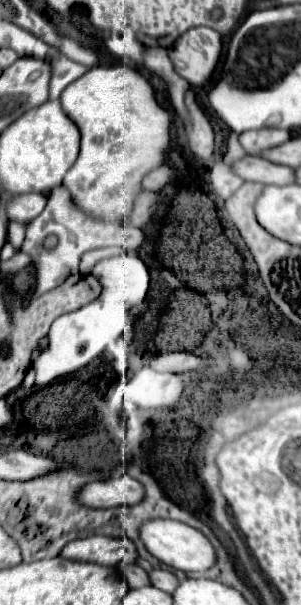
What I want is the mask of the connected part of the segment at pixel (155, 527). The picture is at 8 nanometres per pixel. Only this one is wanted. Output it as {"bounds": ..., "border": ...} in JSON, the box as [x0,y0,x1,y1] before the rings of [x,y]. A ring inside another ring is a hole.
{"bounds":[139,518,215,572],"border":[[[167,518],[147,520],[139,528],[139,538],[151,556],[155,556],[163,564],[183,570],[183,572],[203,572],[203,560],[209,560],[209,568],[215,562],[215,550],[207,542],[207,538],[199,530],[195,530],[183,522],[177,522],[177,520],[167,520]],[[175,528],[179,528],[179,530],[175,530]]]}

